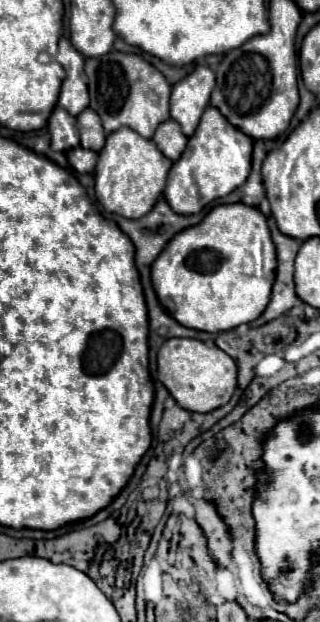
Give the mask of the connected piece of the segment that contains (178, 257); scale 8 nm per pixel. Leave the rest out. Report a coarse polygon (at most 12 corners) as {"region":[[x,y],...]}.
{"region":[[214,206],[152,264],[178,324],[222,332],[270,302],[266,216]]}

